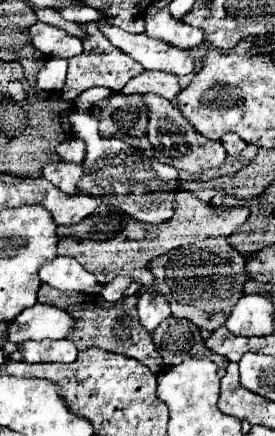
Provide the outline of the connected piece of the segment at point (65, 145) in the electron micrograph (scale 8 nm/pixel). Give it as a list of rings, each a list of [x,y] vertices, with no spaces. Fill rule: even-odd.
[[[66,140],[60,144],[60,158],[66,162],[80,164],[84,160],[84,142],[82,140]]]

